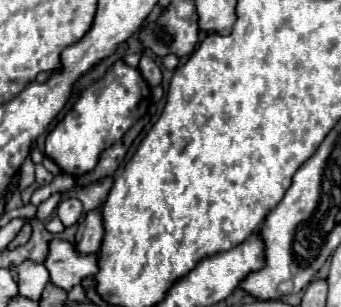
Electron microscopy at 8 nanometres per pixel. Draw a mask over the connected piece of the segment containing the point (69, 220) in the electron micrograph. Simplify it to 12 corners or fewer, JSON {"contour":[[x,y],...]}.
{"contour":[[66,198],[56,214],[64,226],[74,226],[82,218],[82,202]]}

